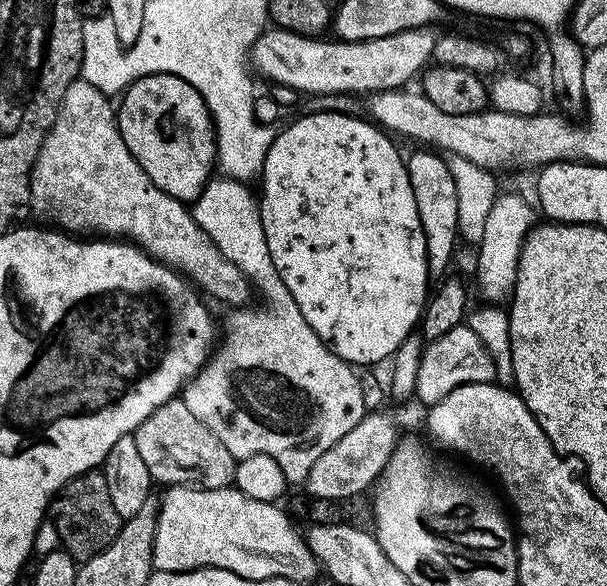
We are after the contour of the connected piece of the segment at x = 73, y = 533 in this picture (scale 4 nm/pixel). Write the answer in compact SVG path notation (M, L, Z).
M103 470L82 473L53 495L50 504L50 522L54 525L54 529L58 529L61 548L77 563L88 560L92 554L88 537L82 531L108 531L107 533L119 531L122 521L114 509L114 500L110 498L110 485L106 485Z

